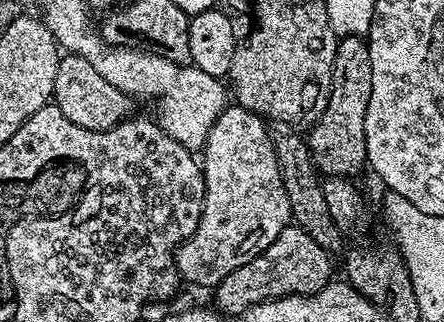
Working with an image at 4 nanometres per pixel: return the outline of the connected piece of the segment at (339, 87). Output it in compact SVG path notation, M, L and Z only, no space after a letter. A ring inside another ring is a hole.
M346 34L335 48L327 108L307 134L313 162L322 175L352 179L367 166L367 104L371 104L371 52L362 35Z

